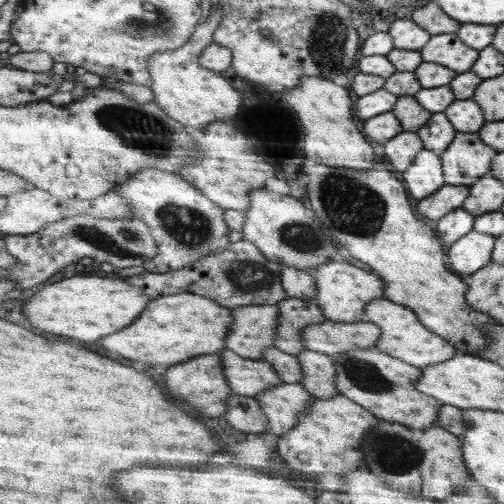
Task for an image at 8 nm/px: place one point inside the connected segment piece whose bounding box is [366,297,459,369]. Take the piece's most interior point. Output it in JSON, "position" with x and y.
{"position":[404,335]}

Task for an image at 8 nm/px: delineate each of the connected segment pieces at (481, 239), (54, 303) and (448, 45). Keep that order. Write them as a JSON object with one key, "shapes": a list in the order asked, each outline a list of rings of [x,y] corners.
{"shapes":[[[[472,230],[449,245],[448,264],[454,272],[471,275],[491,262],[496,238]]],[[[69,274],[61,281],[47,285],[26,300],[26,318],[42,330],[96,344],[96,340],[112,335],[136,322],[152,303],[152,296],[122,279],[85,274]]],[[[456,32],[432,35],[427,46],[419,51],[422,62],[436,62],[458,73],[470,71],[480,52],[479,49],[464,44]]]]}

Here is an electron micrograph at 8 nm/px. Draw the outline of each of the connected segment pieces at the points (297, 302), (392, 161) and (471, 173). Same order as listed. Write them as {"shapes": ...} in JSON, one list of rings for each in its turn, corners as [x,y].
{"shapes":[[[[292,297],[275,306],[281,313],[275,347],[292,355],[304,351],[307,348],[303,340],[304,327],[326,321],[324,311],[315,302]]],[[[402,131],[382,146],[382,157],[399,172],[407,171],[415,162],[416,155],[422,151],[423,141],[415,131]]],[[[458,132],[451,146],[440,155],[446,184],[466,187],[475,184],[491,171],[497,154],[496,148],[484,144],[478,132]]]]}

